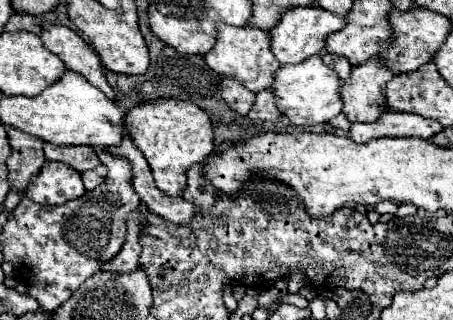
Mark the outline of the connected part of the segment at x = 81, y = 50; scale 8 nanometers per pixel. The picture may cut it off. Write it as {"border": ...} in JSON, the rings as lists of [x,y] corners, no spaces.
{"border":[[[44,23],[44,31],[42,31],[40,39],[46,49],[56,53],[64,61],[66,69],[80,73],[94,87],[98,87],[106,97],[116,99],[114,89],[108,85],[108,81],[102,73],[98,55],[92,51],[92,47],[80,35],[76,35],[72,29],[64,27],[64,25]]]}

